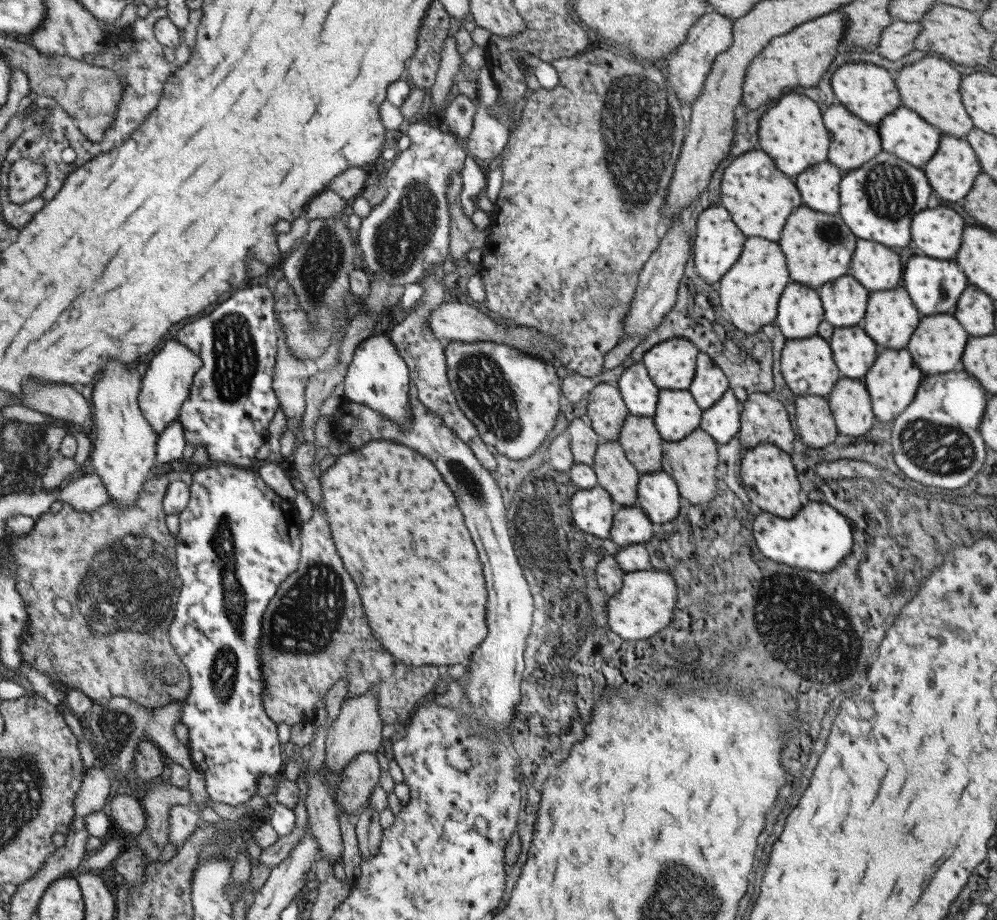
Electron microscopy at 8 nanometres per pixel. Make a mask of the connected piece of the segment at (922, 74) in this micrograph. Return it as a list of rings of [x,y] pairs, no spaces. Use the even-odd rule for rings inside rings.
[[[929,55],[902,68],[896,78],[896,88],[904,106],[918,112],[928,124],[934,124],[944,134],[964,138],[972,130],[972,120],[960,100],[960,76],[962,74],[952,68],[946,58]]]

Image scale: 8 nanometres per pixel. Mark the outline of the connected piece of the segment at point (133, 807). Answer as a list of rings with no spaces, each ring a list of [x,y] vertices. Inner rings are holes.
[[[117,794],[110,801],[110,819],[130,838],[136,838],[146,828],[146,813],[138,799]]]

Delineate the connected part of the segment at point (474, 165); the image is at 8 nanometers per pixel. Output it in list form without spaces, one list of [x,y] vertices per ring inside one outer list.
[[[467,154],[462,167],[462,192],[460,198],[462,209],[466,217],[473,216],[476,206],[472,203],[472,198],[481,196],[487,186],[487,174],[484,164],[480,163],[474,156]]]

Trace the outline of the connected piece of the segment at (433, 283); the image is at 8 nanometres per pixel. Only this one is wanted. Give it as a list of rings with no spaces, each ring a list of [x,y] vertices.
[[[426,272],[417,283],[420,284],[422,290],[424,290],[421,299],[413,307],[414,311],[410,312],[404,321],[394,324],[389,337],[392,339],[392,343],[394,343],[396,349],[398,349],[398,353],[400,353],[400,356],[404,359],[407,367],[410,369],[409,378],[412,379],[416,390],[418,390],[418,399],[420,399],[431,412],[443,418],[446,426],[472,450],[472,453],[476,455],[476,458],[478,458],[478,461],[482,463],[484,468],[488,469],[490,472],[495,472],[497,468],[495,452],[482,441],[475,425],[462,413],[462,409],[458,406],[455,394],[451,389],[446,368],[446,342],[436,337],[436,335],[432,333],[430,325],[428,325],[430,312],[445,302],[445,289],[442,285],[442,277],[434,275],[432,272]]]

